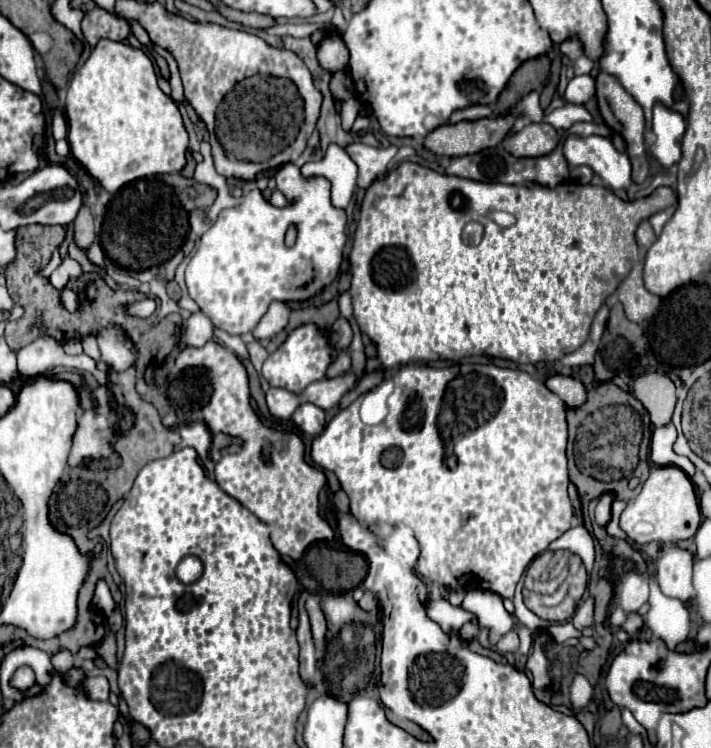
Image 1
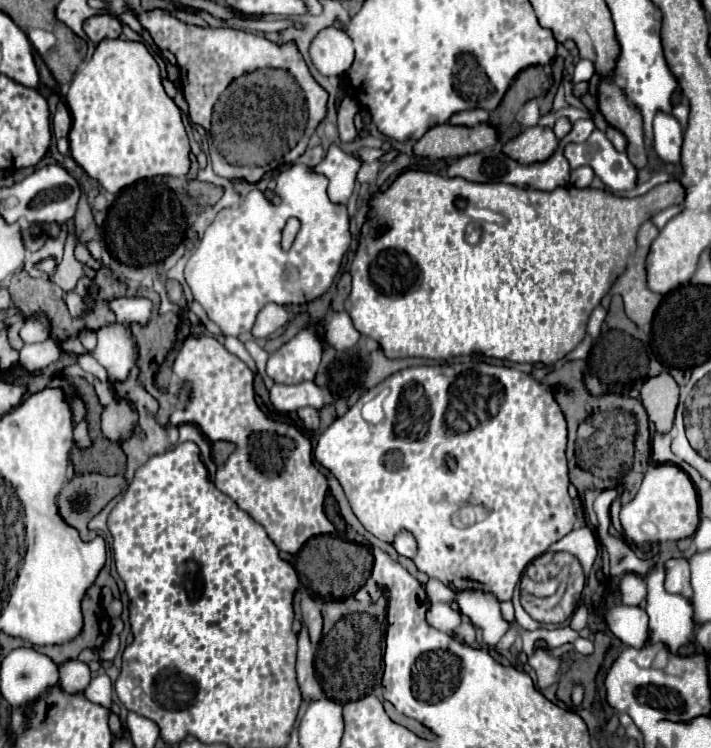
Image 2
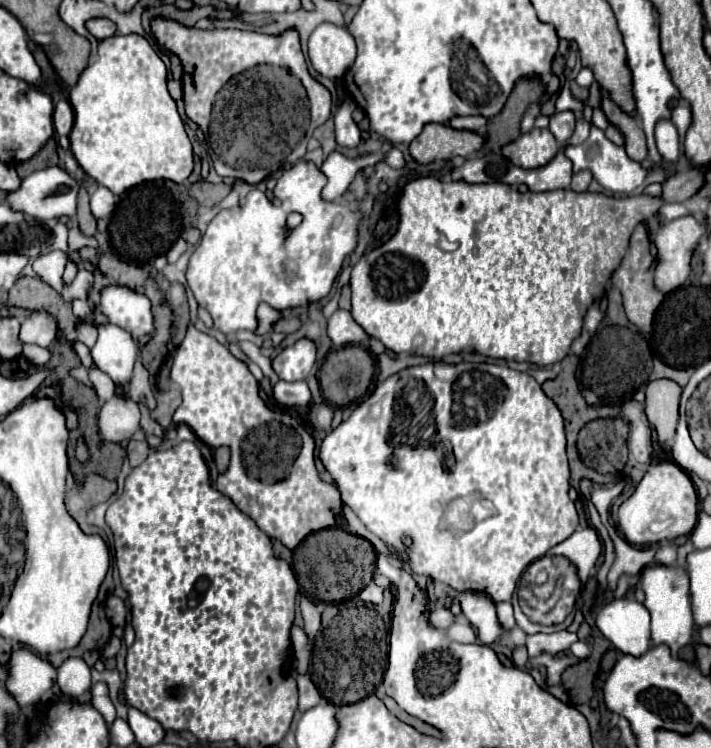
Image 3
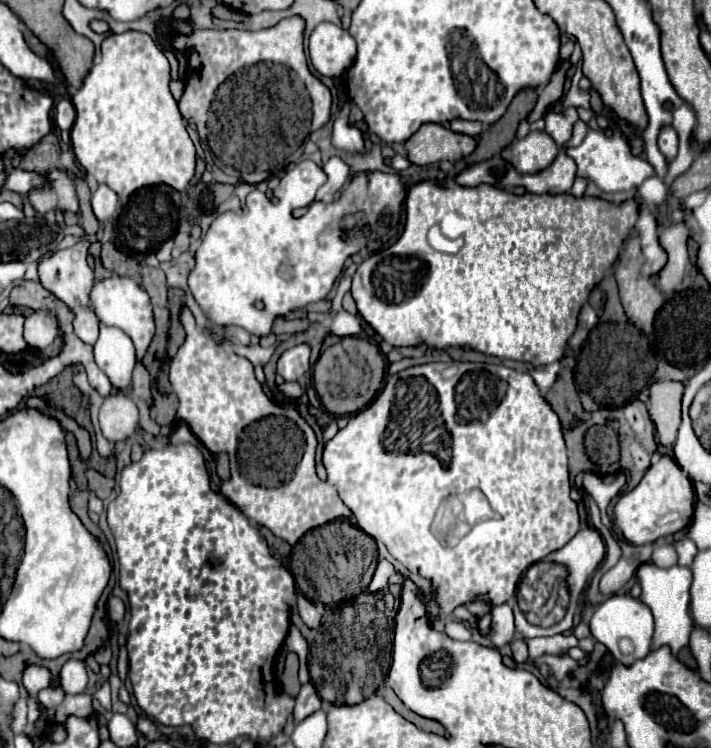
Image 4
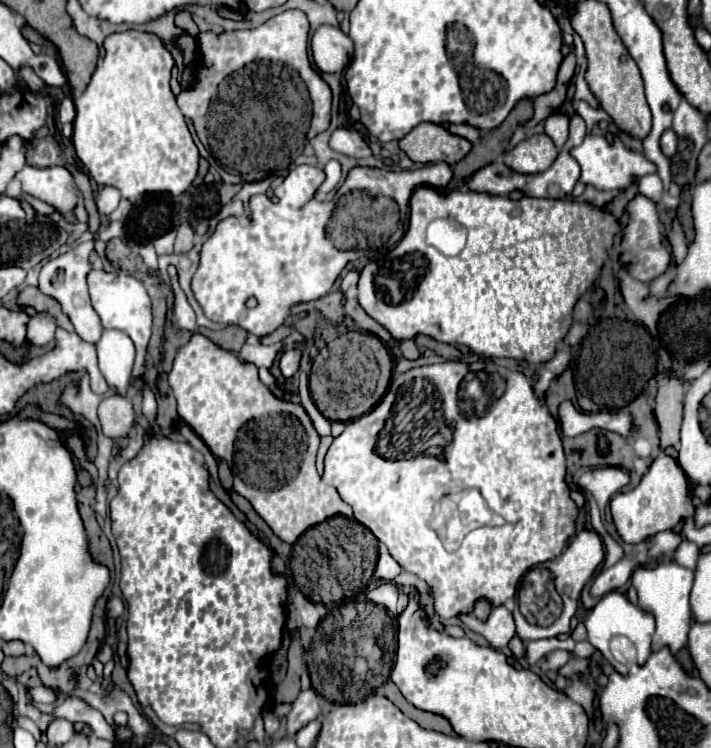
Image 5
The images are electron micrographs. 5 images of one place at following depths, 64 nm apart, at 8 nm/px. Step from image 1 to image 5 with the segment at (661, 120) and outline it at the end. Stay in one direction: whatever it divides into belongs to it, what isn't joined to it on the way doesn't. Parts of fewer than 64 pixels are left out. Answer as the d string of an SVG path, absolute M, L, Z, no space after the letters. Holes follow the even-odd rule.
M672 129L664 131L660 138L660 148L668 158L672 158L677 152L678 137Z

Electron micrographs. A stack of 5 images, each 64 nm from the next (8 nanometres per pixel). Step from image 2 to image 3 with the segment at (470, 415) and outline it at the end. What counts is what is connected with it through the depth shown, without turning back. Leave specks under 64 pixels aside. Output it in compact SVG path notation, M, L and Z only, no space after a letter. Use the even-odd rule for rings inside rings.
M432 362L422 364L422 366L412 366L412 368L400 370L398 374L392 374L386 382L382 382L382 386L372 388L370 396L364 398L362 402L358 402L356 408L352 410L352 414L346 420L342 420L332 432L328 432L324 436L324 440L322 440L322 464L334 476L338 488L340 488L340 494L342 494L342 502L354 510L354 514L360 518L360 522L372 534L376 534L382 542L386 542L392 548L402 546L400 544L402 536L412 538L412 548L408 550L412 572L426 574L438 582L448 584L450 588L454 588L458 592L466 592L466 590L484 592L498 604L498 602L512 598L516 584L518 584L522 572L526 570L526 566L530 562L542 558L552 546L566 540L578 526L578 514L576 514L574 502L569 498L570 471L568 460L566 460L564 418L562 418L558 406L554 404L554 400L550 400L544 394L544 390L540 388L540 384L526 372L502 368L496 364L458 364L458 366L452 366L452 378L442 378L438 372L440 368L442 368L442 364L432 364ZM462 372L470 374L470 382L466 380L464 388L460 386ZM376 400L382 400L382 416L380 416L380 420L370 420L368 406ZM392 424L396 424L396 440L392 440ZM426 430L434 430L434 434L430 438L426 438L426 434L424 434ZM464 448L466 448L466 452L464 452ZM444 462L446 462L446 468L444 468ZM464 464L466 464L466 468L452 468L452 466L464 466ZM470 492L476 492L475 498L458 498L458 496L466 496ZM446 506L448 509L440 524L440 518L442 518Z

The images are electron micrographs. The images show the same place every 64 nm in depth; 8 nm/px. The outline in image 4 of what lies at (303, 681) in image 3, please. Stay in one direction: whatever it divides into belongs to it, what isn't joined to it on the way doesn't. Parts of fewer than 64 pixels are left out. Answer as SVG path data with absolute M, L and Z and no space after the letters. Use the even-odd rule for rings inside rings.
M304 684L300 694L296 696L296 706L294 706L294 720L300 722L304 720L308 714L316 712L322 706L322 699L318 695L312 684Z

